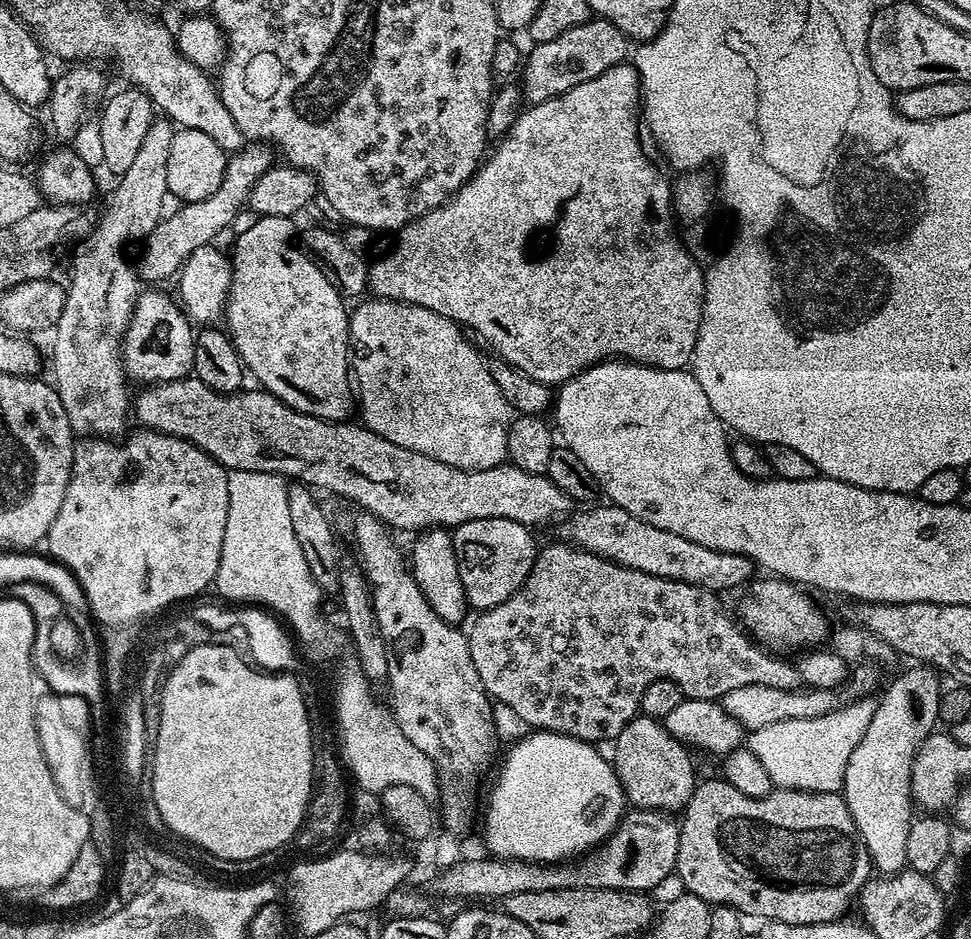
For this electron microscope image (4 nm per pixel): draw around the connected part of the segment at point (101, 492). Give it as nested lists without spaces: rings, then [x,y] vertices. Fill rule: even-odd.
[[[147,430],[129,431],[123,439],[116,438],[84,438],[73,447],[72,473],[66,486],[66,498],[62,498],[62,507],[58,509],[58,518],[54,518],[54,526],[50,526],[46,537],[46,545],[51,559],[64,565],[81,584],[91,613],[99,613],[104,620],[117,621],[131,619],[140,612],[151,611],[160,607],[176,596],[189,593],[199,597],[207,588],[213,587],[216,571],[220,565],[222,554],[222,538],[226,534],[226,510],[230,510],[230,490],[226,490],[229,469],[223,468],[214,457],[206,454],[189,440],[183,440],[170,434],[150,432]]]

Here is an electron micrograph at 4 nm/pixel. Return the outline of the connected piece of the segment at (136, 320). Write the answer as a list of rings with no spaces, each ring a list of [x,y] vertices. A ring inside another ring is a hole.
[[[141,291],[136,298],[136,309],[124,331],[122,359],[129,377],[141,380],[141,385],[161,384],[183,380],[192,372],[192,359],[196,338],[194,325],[184,315],[179,303],[164,292]]]

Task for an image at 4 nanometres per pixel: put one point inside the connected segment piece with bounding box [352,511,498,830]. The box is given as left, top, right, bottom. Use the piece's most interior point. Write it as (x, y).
(438, 701)

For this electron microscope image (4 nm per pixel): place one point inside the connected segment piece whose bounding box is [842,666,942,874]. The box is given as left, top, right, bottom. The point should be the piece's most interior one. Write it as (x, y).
(877, 789)

